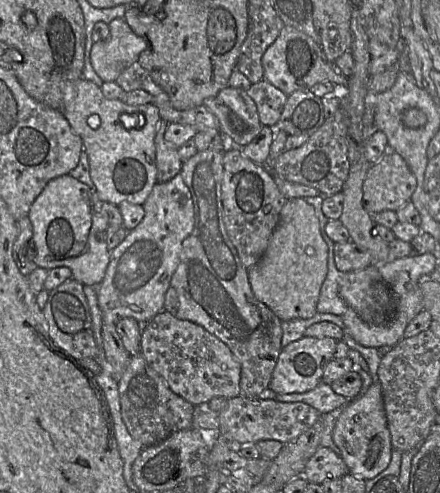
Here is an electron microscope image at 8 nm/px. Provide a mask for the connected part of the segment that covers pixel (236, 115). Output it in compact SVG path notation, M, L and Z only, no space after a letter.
M227 86L203 102L218 120L219 131L238 146L250 143L261 131L257 106L242 89Z

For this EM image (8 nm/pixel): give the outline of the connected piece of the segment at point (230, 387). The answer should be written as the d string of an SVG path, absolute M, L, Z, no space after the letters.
M162 311L149 321L142 330L140 353L169 388L195 407L206 407L216 396L231 399L241 395L241 365L229 347L202 326L188 320L180 320L167 311Z

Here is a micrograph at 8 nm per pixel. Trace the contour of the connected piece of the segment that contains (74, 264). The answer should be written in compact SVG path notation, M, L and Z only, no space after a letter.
M66 174L50 180L32 203L27 215L33 226L32 259L39 268L68 267L72 278L98 287L108 264L110 251L106 234L109 222L92 207L92 189Z

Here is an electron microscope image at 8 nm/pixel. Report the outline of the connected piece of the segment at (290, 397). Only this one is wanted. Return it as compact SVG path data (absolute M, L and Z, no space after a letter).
M324 382L305 393L277 394L268 388L257 398L273 399L279 402L302 402L315 408L321 415L333 411L349 400L349 398L336 394L331 385Z

